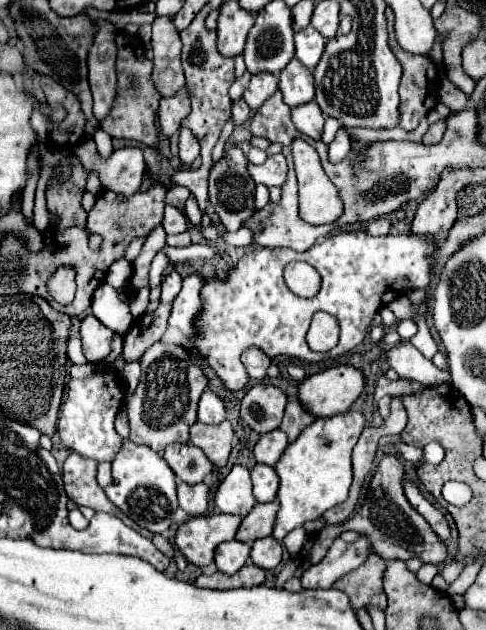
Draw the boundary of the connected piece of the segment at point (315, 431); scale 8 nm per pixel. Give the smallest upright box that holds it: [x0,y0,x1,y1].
[272,410,364,540]

